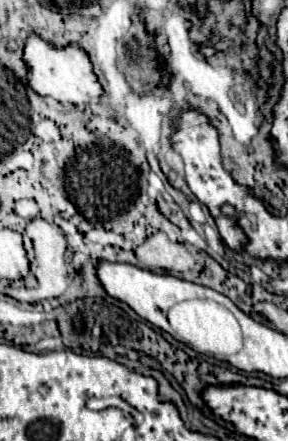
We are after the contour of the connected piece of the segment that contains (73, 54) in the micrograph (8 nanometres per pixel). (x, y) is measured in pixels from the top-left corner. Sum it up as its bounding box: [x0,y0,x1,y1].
[23,34,105,108]

